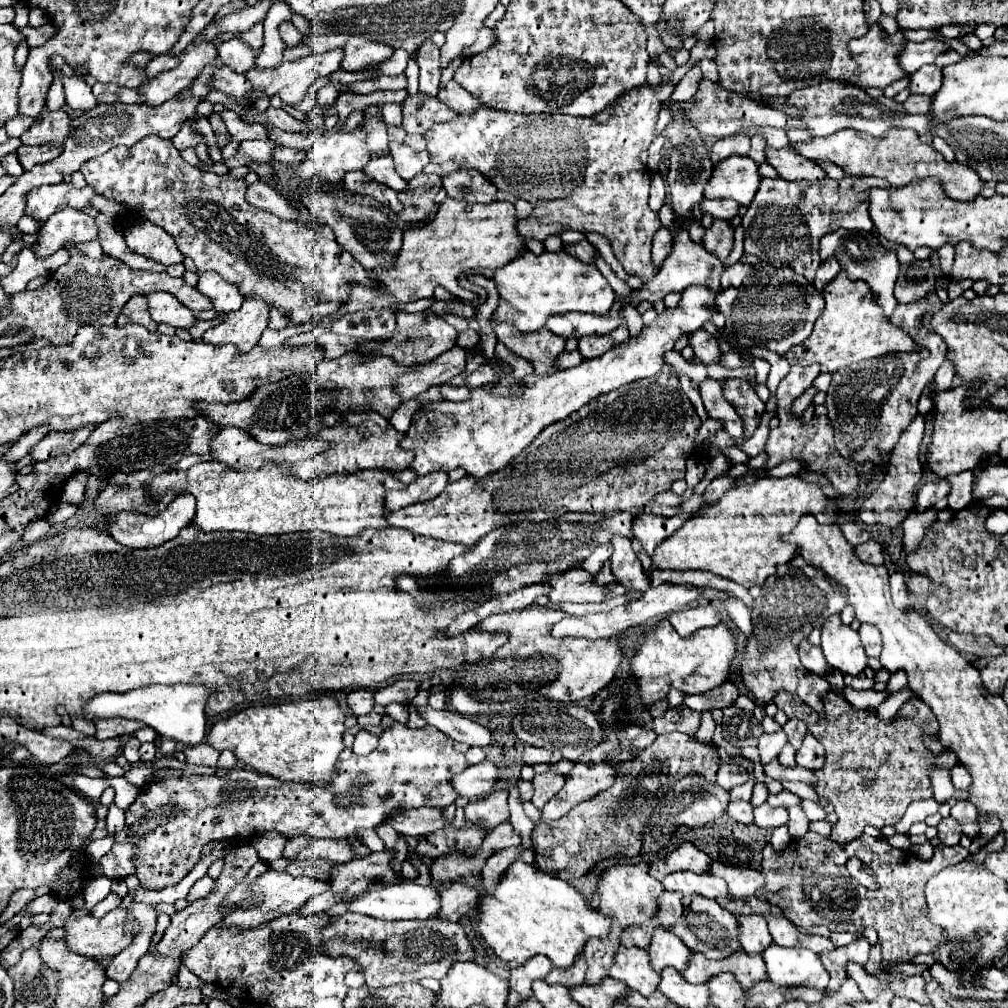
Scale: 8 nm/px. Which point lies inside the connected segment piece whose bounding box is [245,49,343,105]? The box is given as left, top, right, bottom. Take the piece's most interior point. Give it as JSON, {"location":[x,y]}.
{"location":[291,80]}

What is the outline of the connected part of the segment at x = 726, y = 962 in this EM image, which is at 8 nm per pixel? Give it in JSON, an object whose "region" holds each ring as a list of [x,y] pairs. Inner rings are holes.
{"region":[[[735,953],[735,957],[727,957],[723,961],[707,961],[707,967],[703,967],[703,963],[693,961],[689,971],[685,973],[687,981],[691,983],[705,983],[701,977],[717,977],[721,973],[733,973],[737,977],[737,981],[741,983],[741,987],[745,991],[749,991],[755,983],[759,981],[767,981],[767,967],[765,961],[761,959],[761,955],[747,955],[743,953]]]}

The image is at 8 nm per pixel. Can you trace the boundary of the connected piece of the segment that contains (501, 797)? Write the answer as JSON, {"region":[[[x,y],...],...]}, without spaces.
{"region":[[[495,787],[491,795],[471,801],[465,807],[465,817],[471,823],[483,823],[483,829],[489,833],[499,823],[507,821],[507,789]]]}

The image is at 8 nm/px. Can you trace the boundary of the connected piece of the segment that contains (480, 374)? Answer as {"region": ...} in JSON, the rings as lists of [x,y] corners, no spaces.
{"region":[[[483,363],[471,377],[467,377],[467,381],[469,381],[469,385],[473,389],[479,387],[479,385],[483,385],[483,383],[491,383],[493,379],[495,379],[495,373],[493,373],[493,369],[487,363]]]}

